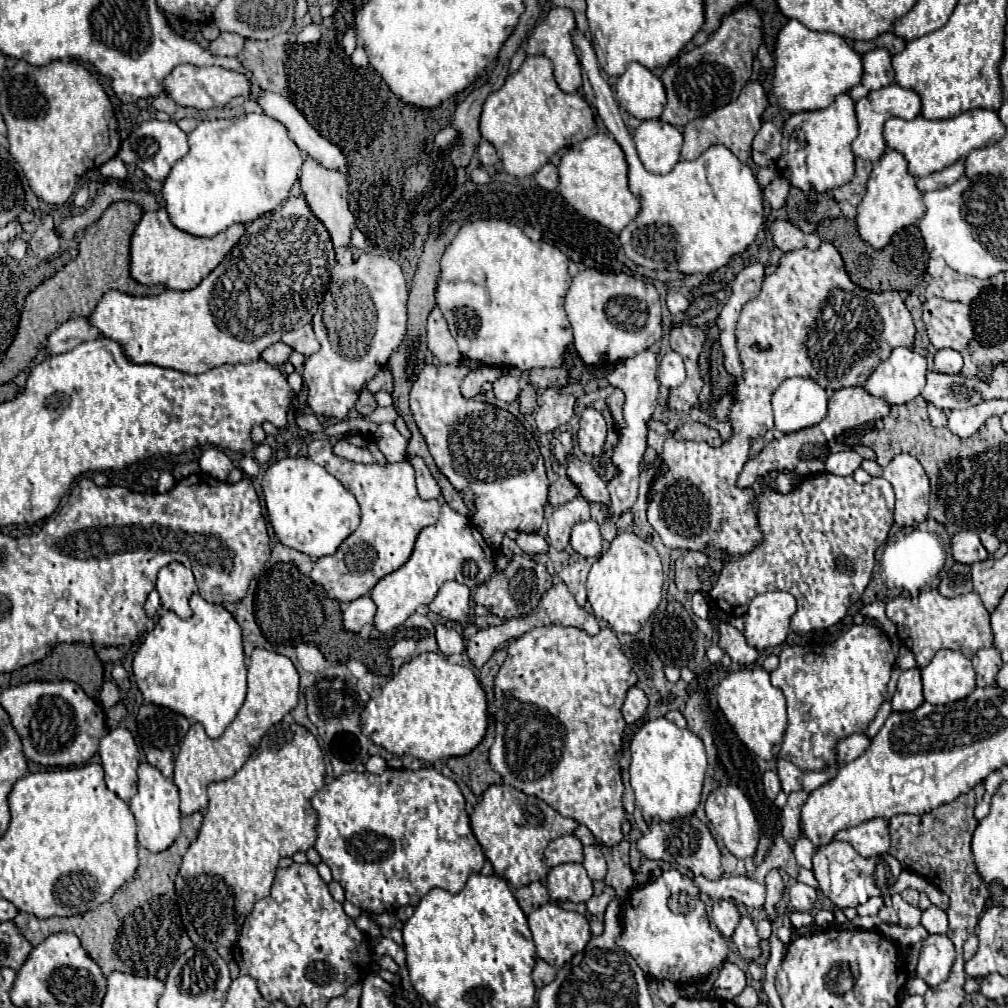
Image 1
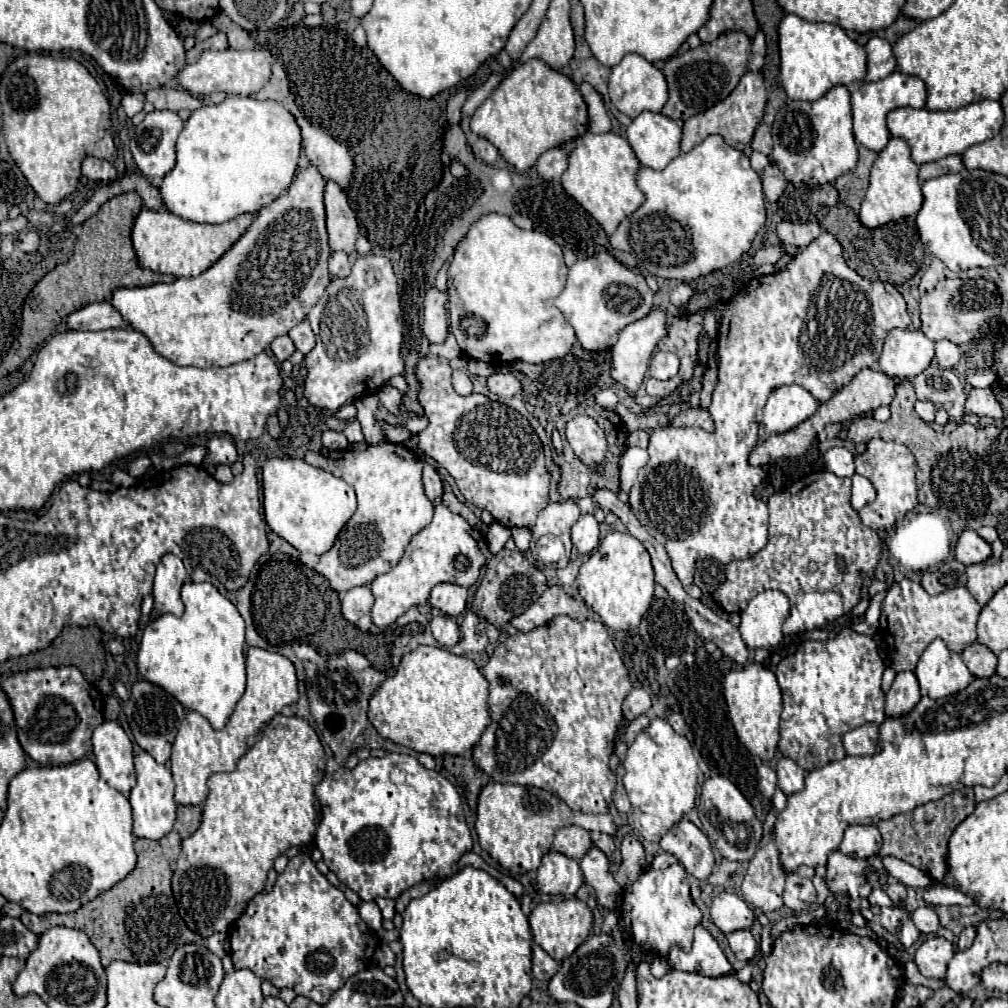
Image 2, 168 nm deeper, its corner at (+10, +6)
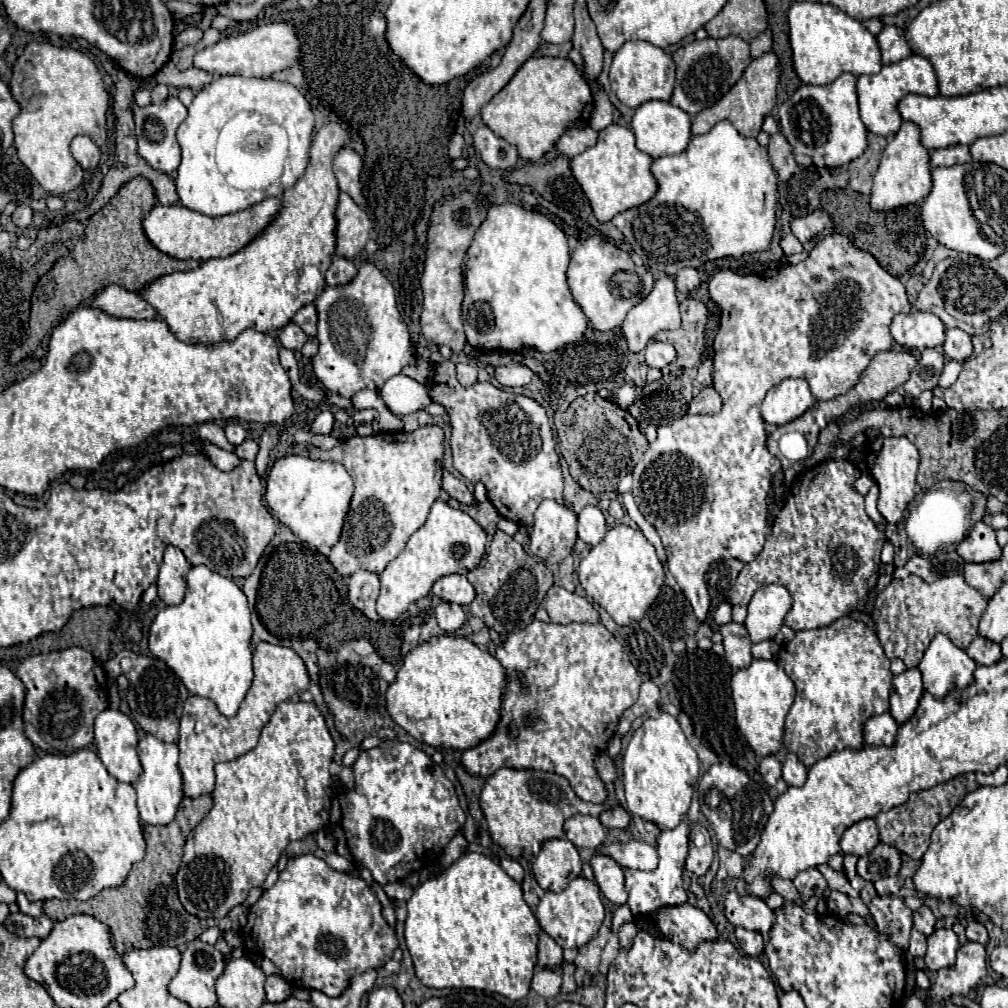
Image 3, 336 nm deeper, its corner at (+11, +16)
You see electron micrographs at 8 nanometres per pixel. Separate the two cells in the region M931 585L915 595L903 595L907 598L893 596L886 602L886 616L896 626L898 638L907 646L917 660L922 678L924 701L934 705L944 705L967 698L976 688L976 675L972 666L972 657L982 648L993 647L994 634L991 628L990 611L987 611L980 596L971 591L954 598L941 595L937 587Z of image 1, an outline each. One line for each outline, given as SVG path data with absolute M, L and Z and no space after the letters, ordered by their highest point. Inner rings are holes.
M931 585L915 595L893 596L886 602L886 616L896 626L898 638L907 646L917 660L919 669L931 662L939 650L955 650L972 659L982 648L993 647L994 634L991 628L990 611L987 611L980 596L971 591L954 598L941 595L937 587Z
M939 650L927 666L920 668L920 674L924 701L929 704L944 705L961 701L976 688L976 675L972 666L972 659L955 650Z

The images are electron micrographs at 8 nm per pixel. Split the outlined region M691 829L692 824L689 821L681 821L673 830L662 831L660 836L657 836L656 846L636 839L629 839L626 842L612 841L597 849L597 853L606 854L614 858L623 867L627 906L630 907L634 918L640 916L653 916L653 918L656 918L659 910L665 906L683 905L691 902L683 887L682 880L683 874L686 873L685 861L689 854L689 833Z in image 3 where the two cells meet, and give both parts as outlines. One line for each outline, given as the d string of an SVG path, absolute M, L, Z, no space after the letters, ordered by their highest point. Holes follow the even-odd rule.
M681 821L673 830L664 830L657 836L656 850L659 854L658 865L655 870L642 871L637 869L623 869L625 890L627 892L627 906L634 918L640 916L657 917L660 909L665 906L683 905L691 902L683 887L685 861L689 854L689 833L692 824Z
M636 839L612 841L599 847L596 852L614 858L623 869L651 871L655 870L659 861L655 846Z

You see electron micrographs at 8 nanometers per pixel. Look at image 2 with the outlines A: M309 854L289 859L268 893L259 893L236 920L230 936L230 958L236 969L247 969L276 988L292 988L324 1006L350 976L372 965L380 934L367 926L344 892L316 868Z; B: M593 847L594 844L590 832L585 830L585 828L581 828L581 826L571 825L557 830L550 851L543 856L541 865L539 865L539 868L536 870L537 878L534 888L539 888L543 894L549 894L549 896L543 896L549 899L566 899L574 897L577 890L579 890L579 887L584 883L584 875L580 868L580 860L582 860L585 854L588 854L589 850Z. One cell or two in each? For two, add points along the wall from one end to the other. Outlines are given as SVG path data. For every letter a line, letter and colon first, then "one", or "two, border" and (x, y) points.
A: one
B: two, border (550, 851), (560, 851), (568, 857), (573, 857), (579, 861)

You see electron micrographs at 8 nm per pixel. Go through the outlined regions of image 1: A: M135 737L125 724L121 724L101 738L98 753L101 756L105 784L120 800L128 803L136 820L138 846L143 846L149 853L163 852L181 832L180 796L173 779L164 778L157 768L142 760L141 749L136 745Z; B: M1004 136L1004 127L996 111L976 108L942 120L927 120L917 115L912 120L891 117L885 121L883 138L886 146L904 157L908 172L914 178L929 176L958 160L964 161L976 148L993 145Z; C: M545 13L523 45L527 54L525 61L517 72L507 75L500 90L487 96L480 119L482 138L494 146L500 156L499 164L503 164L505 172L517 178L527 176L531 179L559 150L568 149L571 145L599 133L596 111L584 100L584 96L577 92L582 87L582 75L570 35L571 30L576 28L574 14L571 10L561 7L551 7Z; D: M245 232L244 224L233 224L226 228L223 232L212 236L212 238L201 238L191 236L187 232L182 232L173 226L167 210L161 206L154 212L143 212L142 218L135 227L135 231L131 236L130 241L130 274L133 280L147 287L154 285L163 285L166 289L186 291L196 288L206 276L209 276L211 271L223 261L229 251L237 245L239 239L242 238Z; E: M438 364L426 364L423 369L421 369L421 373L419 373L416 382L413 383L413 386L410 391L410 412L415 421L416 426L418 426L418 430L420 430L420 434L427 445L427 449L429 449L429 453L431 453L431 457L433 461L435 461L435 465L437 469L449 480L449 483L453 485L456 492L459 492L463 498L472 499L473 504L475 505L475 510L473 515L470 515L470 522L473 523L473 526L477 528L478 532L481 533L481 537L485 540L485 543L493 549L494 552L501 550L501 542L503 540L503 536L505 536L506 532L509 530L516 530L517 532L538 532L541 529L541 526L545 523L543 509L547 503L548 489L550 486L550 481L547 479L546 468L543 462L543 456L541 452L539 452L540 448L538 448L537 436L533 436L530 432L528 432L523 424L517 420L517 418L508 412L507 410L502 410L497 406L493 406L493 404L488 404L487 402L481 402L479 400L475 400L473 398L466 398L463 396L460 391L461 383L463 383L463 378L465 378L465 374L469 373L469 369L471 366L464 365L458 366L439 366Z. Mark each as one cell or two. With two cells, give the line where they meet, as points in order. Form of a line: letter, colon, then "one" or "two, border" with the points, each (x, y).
A: two, border (141, 759), (136, 769), (137, 791), (128, 803)
B: one
C: two, border (527, 55), (544, 55), (551, 62), (553, 77), (556, 83), (568, 93), (576, 92)
D: one
E: one

